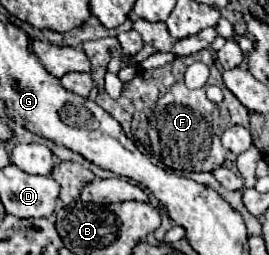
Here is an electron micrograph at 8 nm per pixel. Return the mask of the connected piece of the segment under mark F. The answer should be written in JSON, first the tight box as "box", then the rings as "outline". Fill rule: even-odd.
{"box":[153,50,235,172],"outline":[[[201,50],[197,54],[191,54],[187,58],[177,58],[169,64],[163,66],[163,74],[167,78],[173,78],[173,86],[169,86],[169,90],[165,90],[165,94],[161,94],[161,98],[157,98],[157,106],[153,110],[155,118],[157,118],[157,128],[159,128],[159,136],[161,136],[161,156],[165,166],[179,170],[179,172],[213,172],[215,168],[219,168],[225,162],[225,150],[221,146],[221,138],[217,136],[217,122],[221,118],[217,118],[215,114],[219,112],[219,106],[213,104],[211,100],[207,100],[205,96],[205,88],[199,90],[189,90],[183,82],[183,74],[185,68],[193,62],[203,62],[211,68],[211,76],[209,76],[209,84],[217,84],[223,88],[225,98],[235,98],[221,80],[221,72],[213,66],[213,54],[209,50]]]}

